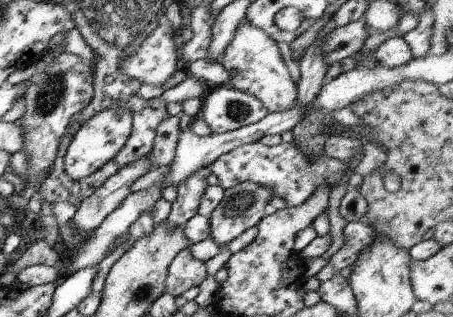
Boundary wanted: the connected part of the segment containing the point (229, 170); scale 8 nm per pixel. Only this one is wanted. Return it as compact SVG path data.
M256 141L241 144L221 154L212 164L209 164L209 169L216 176L218 186L223 190L242 181L252 181L257 185L262 185L265 189L270 189L273 196L284 199L287 207L295 207L302 204L316 187L324 183L329 184L330 190L332 184L336 183L346 170L346 164L332 157L323 158L322 155L314 161L306 159L294 142L267 147Z

